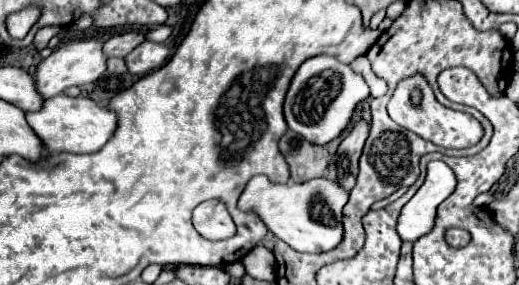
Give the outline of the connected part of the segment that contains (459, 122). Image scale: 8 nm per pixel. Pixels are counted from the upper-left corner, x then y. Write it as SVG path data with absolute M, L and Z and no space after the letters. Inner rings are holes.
M423 74L409 76L397 84L397 88L389 100L389 116L399 126L415 132L417 136L421 136L421 138L425 138L425 140L429 140L441 148L469 148L469 146L477 144L483 136L483 130L479 130L479 122L473 120L473 116L449 110L437 102L437 98L435 98L429 82L423 78ZM413 88L421 88L421 92L423 92L423 102L419 108L413 108L409 104L409 92Z

